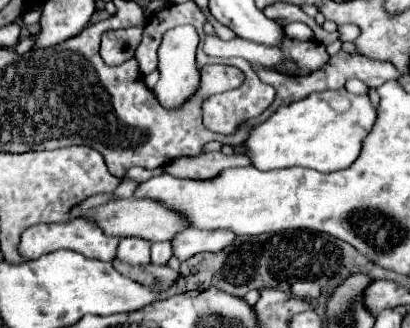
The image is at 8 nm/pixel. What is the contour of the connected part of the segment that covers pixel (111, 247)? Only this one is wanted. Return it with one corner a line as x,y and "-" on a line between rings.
78,217
78,219
70,219
66,223
40,223
40,225
26,229
18,249
28,259
38,259
38,257
52,253
52,251
58,251
58,249
72,249
72,251
80,251
86,257
98,257
102,261
114,261
118,243
120,243
120,237
106,235
98,225
94,225
94,221
86,221
84,217

